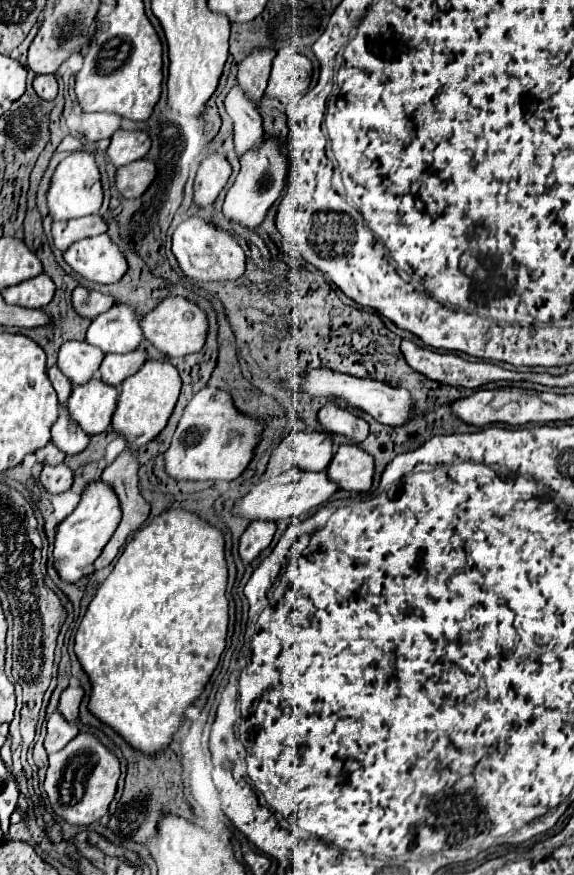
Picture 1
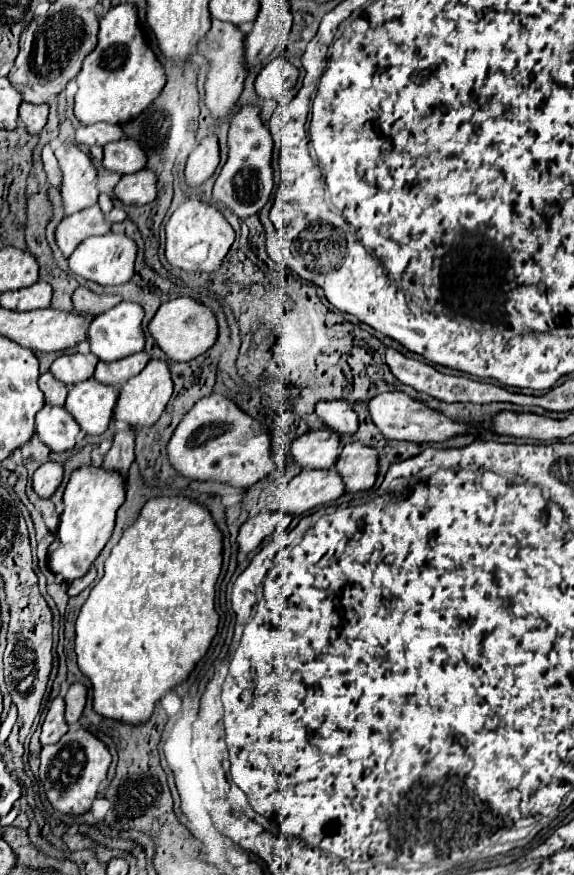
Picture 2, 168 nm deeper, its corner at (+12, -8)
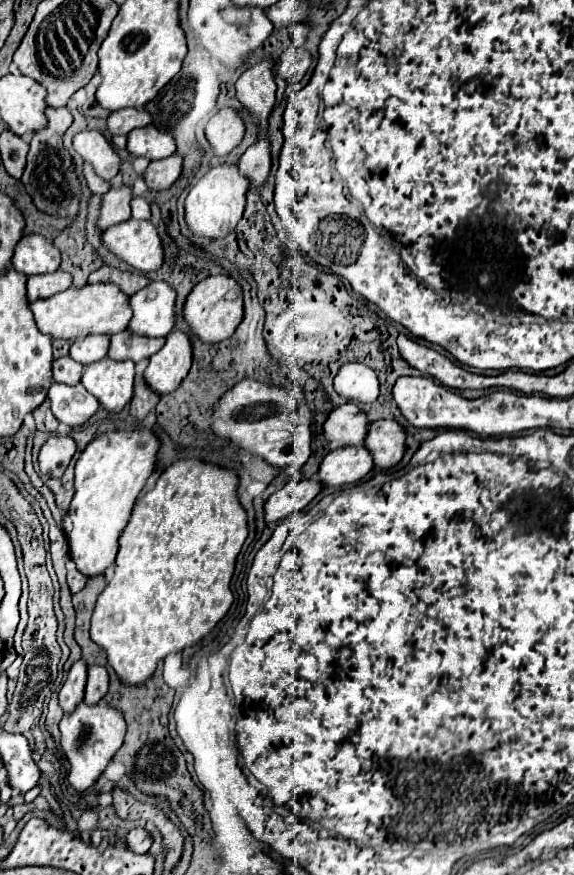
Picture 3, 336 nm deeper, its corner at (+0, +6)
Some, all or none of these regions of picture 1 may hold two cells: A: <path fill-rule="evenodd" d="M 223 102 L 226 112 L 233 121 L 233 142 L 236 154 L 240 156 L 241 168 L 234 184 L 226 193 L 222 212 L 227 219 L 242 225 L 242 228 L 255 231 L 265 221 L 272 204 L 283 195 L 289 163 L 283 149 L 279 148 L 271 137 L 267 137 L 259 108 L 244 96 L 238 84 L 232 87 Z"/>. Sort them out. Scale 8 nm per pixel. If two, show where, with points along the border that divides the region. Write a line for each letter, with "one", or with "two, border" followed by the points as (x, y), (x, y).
A: two, border (266, 135), (258, 147), (251, 149), (240, 157)

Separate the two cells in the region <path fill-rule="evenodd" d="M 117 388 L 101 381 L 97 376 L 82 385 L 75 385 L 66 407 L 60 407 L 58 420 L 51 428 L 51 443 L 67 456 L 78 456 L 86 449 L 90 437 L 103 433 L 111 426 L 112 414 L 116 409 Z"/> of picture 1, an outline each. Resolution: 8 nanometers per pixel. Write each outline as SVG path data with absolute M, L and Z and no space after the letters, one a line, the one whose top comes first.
M96 376L82 385L73 386L66 408L70 420L92 437L111 426L116 403L117 388Z
M60 407L58 420L51 428L51 443L67 456L78 456L84 452L89 441L89 435L75 421L70 420L67 408Z

